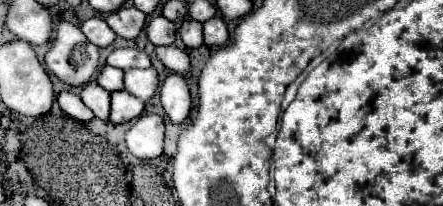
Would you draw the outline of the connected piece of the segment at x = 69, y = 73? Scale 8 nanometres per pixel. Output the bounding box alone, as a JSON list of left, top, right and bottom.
[44,22,98,88]

